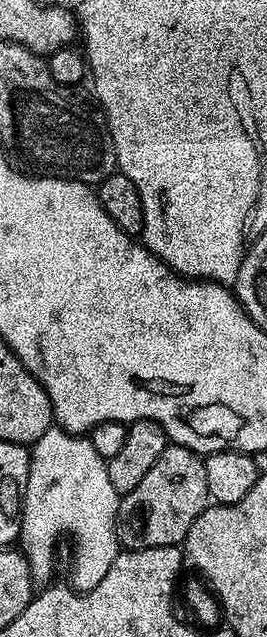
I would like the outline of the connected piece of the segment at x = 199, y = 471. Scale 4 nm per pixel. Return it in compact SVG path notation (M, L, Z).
M169 444L141 484L137 484L133 492L122 495L118 518L120 543L129 550L179 546L189 528L193 528L193 520L197 520L208 505L203 458L194 450Z

